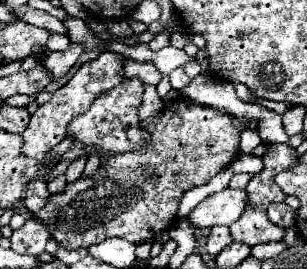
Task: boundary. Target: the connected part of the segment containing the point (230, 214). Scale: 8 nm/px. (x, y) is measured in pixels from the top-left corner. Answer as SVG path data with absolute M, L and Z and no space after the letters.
M224 189L206 197L196 209L186 215L186 221L196 229L226 225L230 227L240 215L246 205L246 193L236 189Z

